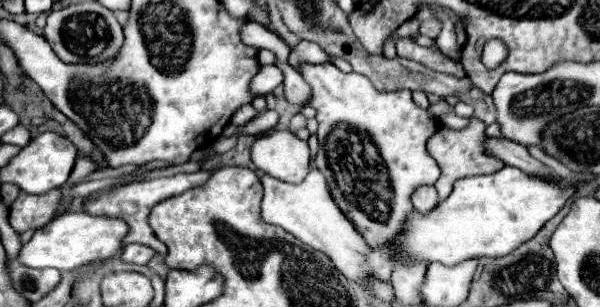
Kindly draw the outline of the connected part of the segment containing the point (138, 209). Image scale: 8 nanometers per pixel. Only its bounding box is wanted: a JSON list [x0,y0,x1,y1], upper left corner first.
[84,169,210,255]

